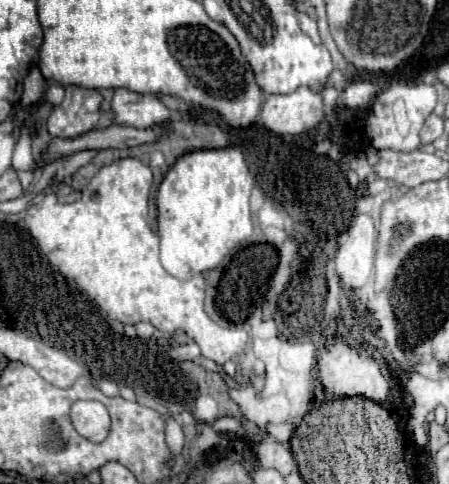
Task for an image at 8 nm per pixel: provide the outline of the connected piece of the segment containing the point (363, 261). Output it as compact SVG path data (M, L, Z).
M360 213L344 235L340 235L340 247L336 253L336 273L344 287L360 289L374 267L374 243L376 243L376 219Z

